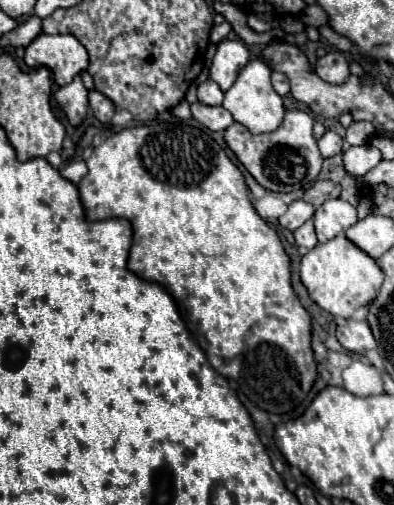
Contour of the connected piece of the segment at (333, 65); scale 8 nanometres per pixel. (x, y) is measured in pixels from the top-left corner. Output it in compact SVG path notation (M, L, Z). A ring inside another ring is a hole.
M331 51L325 57L319 57L317 65L315 65L315 73L331 85L343 85L347 81L347 77L351 75L349 63L341 55L341 51Z

